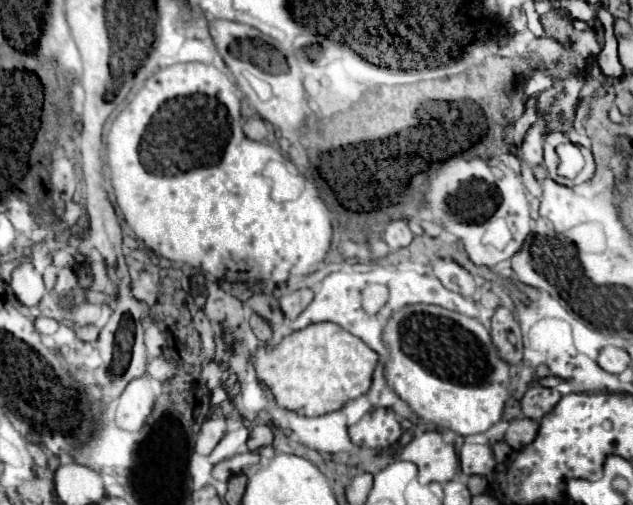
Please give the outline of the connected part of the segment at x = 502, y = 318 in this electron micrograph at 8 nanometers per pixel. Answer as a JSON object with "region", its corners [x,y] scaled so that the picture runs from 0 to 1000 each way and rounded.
{"region":[[[790,604],[777,628],[777,675],[787,691],[787,703],[806,723],[825,715],[825,655],[812,620]]]}

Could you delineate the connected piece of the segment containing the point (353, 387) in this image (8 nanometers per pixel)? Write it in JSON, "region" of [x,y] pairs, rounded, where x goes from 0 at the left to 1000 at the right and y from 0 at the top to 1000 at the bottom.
{"region":[[[528,640],[487,644],[449,667],[430,699],[408,691],[401,707],[408,750],[423,762],[436,798],[483,826],[534,814],[553,794],[578,782],[597,723],[597,699]]]}

